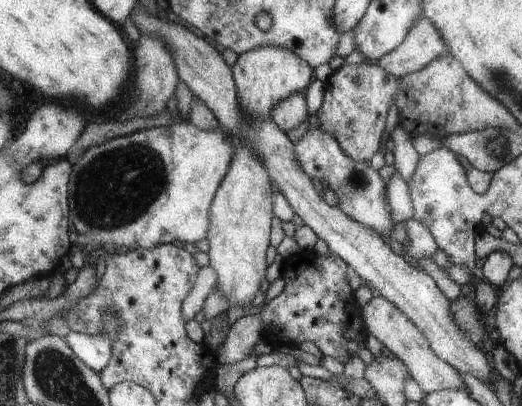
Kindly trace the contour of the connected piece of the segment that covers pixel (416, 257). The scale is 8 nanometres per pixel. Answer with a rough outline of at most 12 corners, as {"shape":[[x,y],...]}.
{"shape":[[406,220],[405,251],[412,263],[440,248],[425,223]]}

